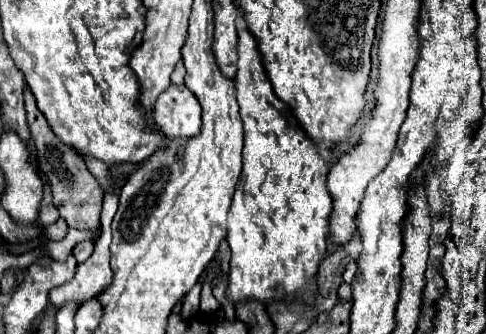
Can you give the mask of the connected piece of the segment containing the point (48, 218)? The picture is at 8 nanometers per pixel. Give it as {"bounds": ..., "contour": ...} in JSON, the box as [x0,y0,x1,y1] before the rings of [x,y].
{"bounds":[39,184,59,226],"contour":[[[45,184],[45,196],[43,196],[43,204],[41,204],[39,222],[41,222],[41,226],[49,226],[49,224],[53,224],[57,218],[59,218],[59,212],[57,212],[57,208],[55,208],[53,202],[51,202],[51,192],[49,192],[49,186]]]}

